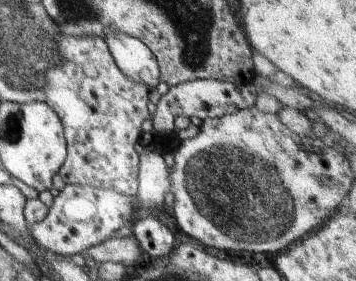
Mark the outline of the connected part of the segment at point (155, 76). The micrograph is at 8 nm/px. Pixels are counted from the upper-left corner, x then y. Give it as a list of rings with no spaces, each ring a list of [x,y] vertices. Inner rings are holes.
[[[109,31],[105,40],[119,71],[123,71],[133,81],[143,83],[147,91],[156,89],[161,81],[159,63],[143,40],[115,31]]]

